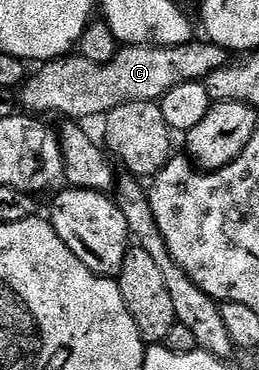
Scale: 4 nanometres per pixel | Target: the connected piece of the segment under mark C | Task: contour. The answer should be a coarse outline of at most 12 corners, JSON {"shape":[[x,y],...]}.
{"shape":[[127,45],[47,61],[32,112],[104,116],[227,65],[224,48]]}

